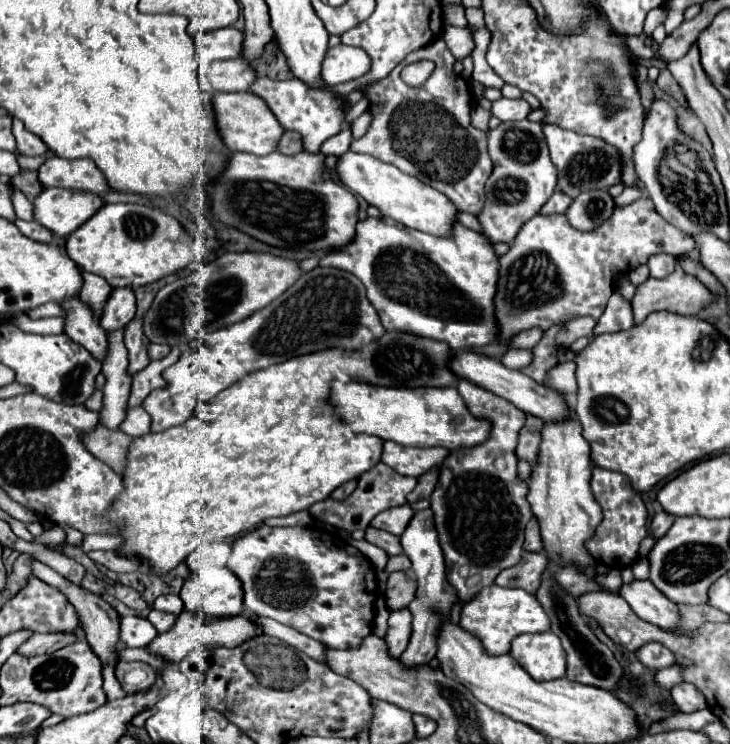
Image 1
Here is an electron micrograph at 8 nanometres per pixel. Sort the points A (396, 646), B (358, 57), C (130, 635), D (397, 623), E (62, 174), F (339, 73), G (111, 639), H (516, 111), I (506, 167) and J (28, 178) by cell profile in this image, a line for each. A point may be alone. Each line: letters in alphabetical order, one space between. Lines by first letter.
A D
B F
C
E
G
H
I
J

